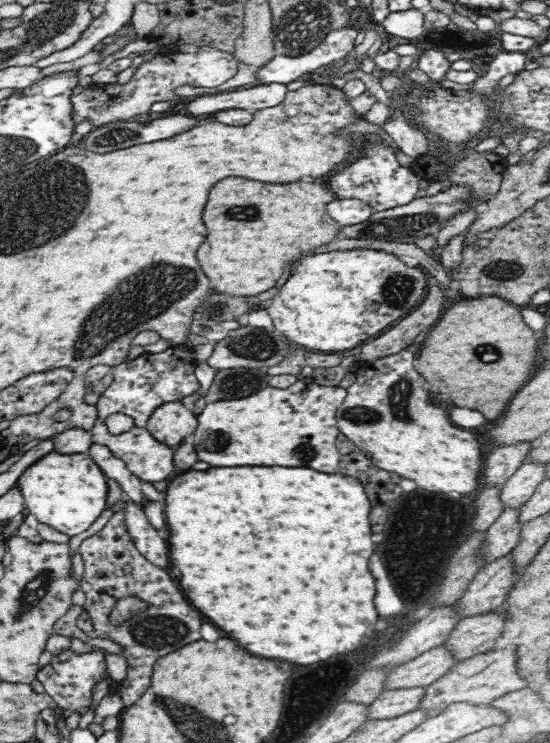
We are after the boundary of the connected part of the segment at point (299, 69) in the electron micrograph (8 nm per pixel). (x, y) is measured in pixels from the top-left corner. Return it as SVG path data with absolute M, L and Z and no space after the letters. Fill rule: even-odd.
M333 30L328 33L328 36L326 36L326 38L324 38L316 48L312 48L312 50L310 50L310 52L306 52L306 54L300 54L300 56L276 54L275 57L272 58L270 62L266 62L264 66L255 68L255 80L251 82L249 86L258 86L270 83L287 85L290 82L294 82L294 80L309 78L312 73L318 74L323 68L332 66L332 64L336 62L338 63L338 60L346 58L346 56L354 50L354 47L356 46L354 41L356 40L357 34L358 30Z

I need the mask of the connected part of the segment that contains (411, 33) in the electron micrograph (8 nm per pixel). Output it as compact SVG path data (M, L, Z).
M412 7L410 10L404 10L402 12L390 12L379 23L379 28L385 30L395 40L418 38L418 36L427 32L424 27L424 19L425 12Z

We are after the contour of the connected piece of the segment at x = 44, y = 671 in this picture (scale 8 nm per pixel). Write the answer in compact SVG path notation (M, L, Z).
M68 649L58 656L53 656L50 664L41 667L37 672L37 678L43 684L45 693L49 694L51 700L55 702L55 706L65 708L66 712L73 710L83 715L92 702L94 684L102 678L102 674L106 674L106 671L104 654L100 649L82 655Z

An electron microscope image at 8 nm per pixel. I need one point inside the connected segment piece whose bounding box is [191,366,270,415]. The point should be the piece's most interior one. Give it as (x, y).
(230, 383)

